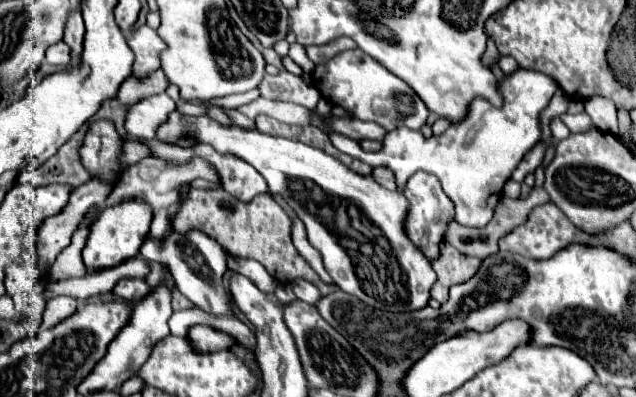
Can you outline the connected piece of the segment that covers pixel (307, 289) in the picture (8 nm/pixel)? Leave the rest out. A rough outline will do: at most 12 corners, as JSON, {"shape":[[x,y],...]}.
{"shape":[[303,279],[293,282],[298,299],[313,306],[321,292]]}

